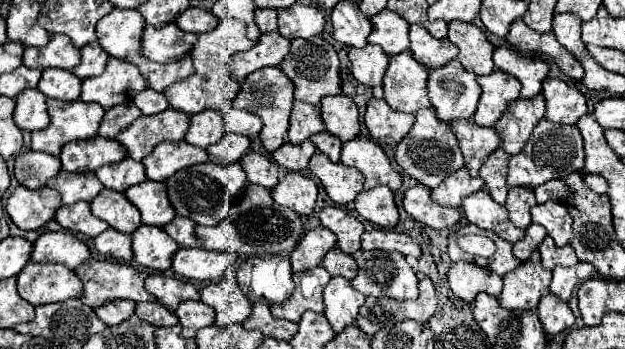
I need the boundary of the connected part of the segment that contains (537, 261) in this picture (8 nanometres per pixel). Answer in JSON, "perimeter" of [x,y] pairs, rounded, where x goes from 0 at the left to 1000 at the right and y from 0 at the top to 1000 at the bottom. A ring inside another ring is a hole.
{"perimeter":[[[856,716],[846,745],[805,791],[798,871],[811,888],[853,888],[859,883],[862,854],[878,837],[878,808],[882,774],[866,762],[866,734]]]}

